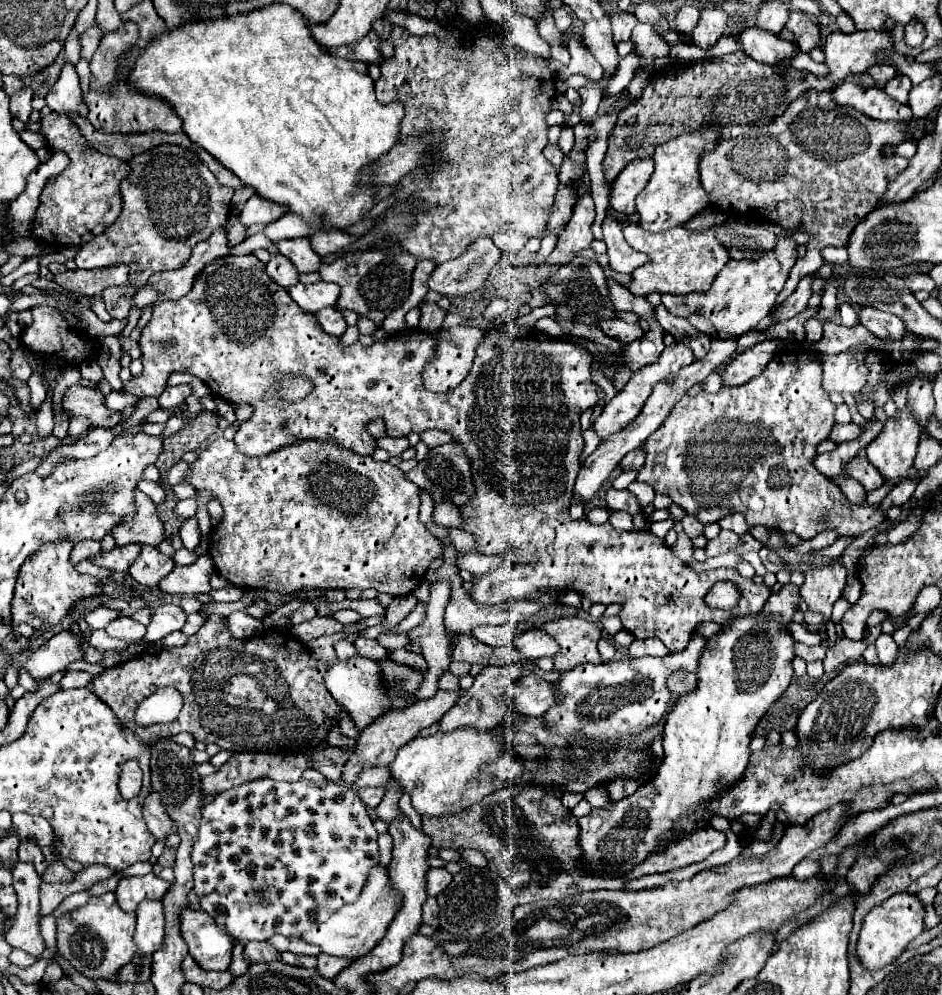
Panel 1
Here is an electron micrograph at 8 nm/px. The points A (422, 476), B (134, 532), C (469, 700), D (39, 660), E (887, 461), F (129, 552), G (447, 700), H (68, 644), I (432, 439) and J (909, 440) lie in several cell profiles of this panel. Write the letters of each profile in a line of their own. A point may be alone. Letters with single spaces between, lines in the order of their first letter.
A
B
C
D H
E J
F
G
I

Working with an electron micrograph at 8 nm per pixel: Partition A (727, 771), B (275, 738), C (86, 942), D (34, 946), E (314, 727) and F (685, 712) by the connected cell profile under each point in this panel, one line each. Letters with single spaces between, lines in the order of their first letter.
A F
B E
C
D

